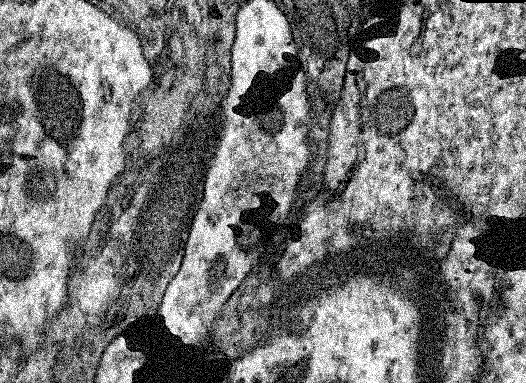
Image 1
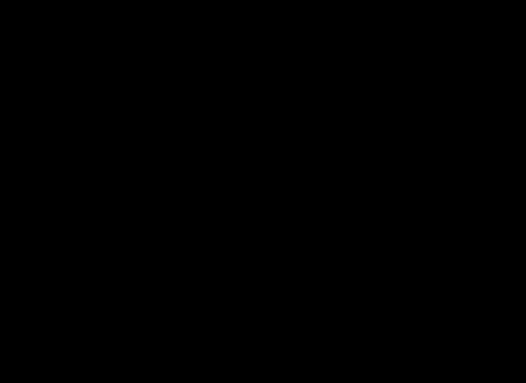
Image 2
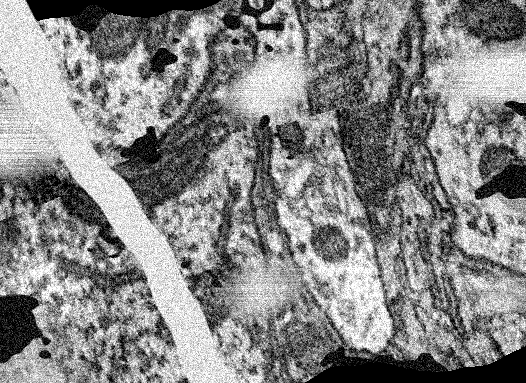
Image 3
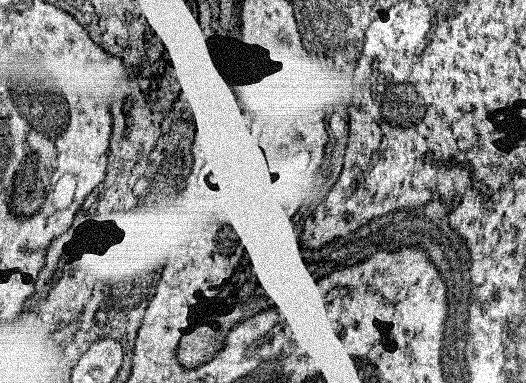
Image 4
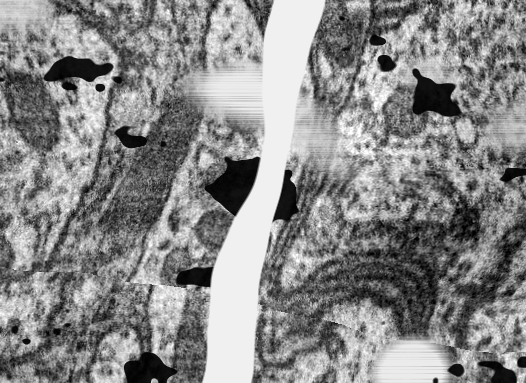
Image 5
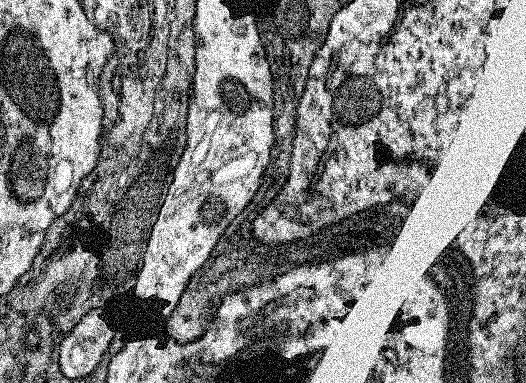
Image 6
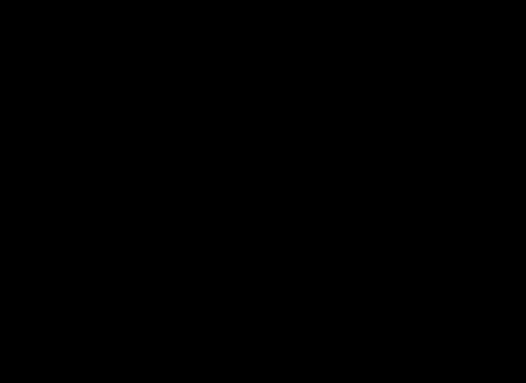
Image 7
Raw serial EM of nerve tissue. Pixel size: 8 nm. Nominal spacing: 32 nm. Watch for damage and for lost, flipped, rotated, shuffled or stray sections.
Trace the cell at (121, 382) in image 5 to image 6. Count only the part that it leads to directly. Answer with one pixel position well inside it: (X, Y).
(83, 347)

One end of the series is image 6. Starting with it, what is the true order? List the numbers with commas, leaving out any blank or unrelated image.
6, 4, 3, 1, 5

